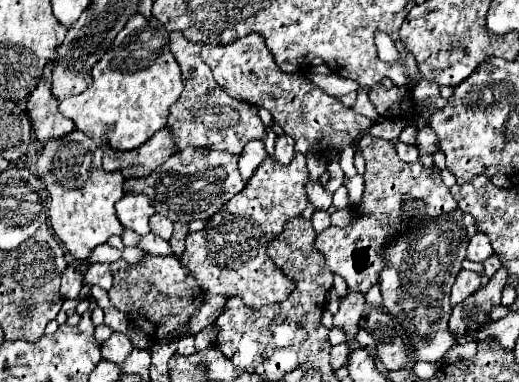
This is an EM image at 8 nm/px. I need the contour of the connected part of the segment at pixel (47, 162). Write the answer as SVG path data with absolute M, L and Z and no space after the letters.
M74 130L68 138L46 142L38 158L38 176L44 180L52 198L50 226L76 260L86 262L98 244L108 242L110 236L122 236L124 226L116 218L114 202L124 196L124 176L104 172L102 148L92 138Z

